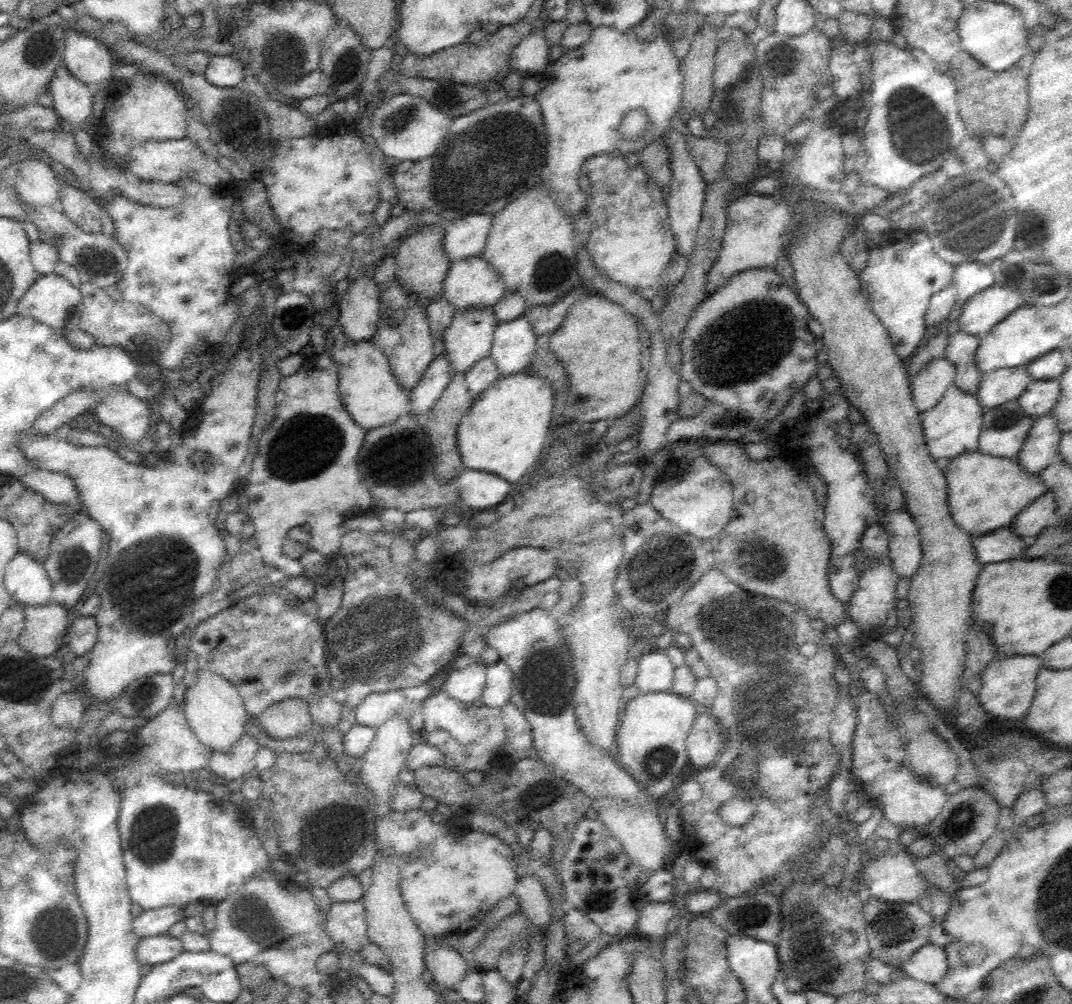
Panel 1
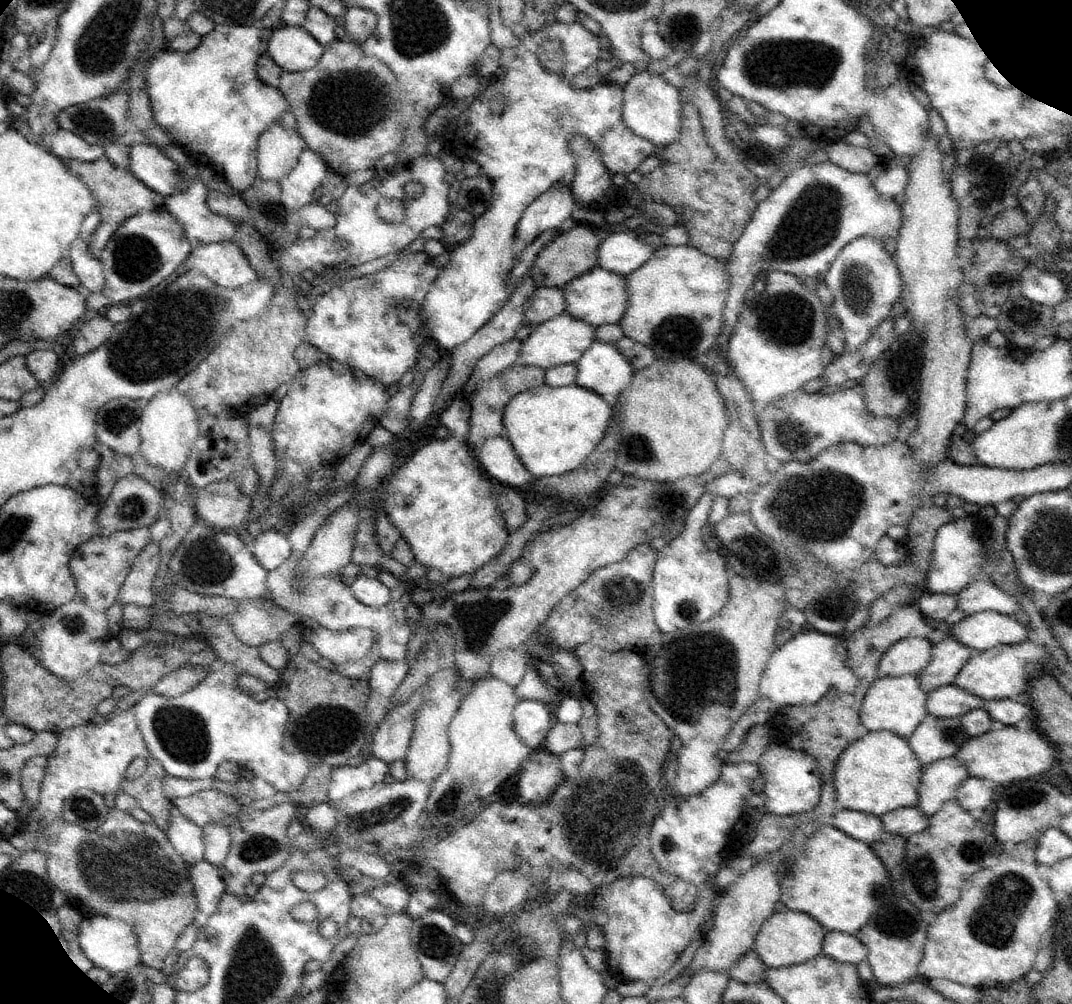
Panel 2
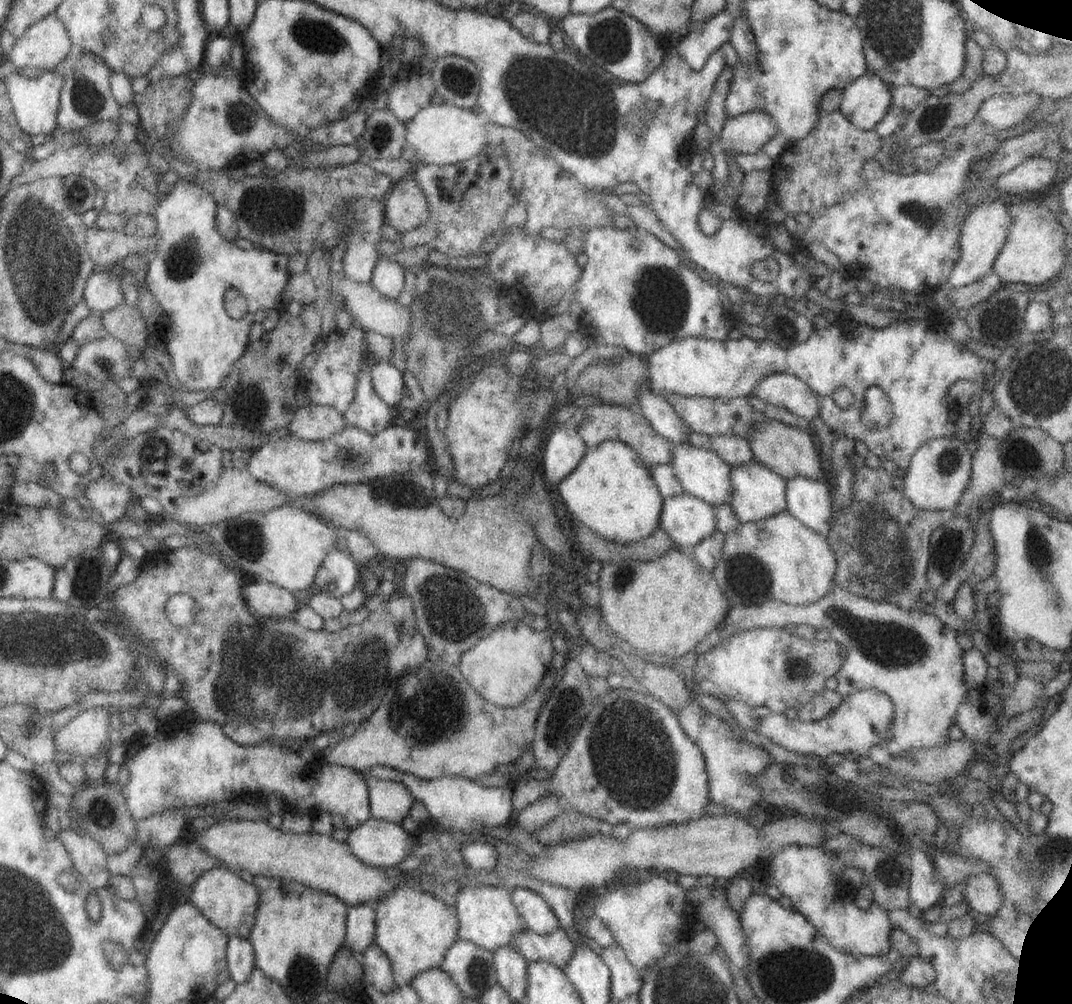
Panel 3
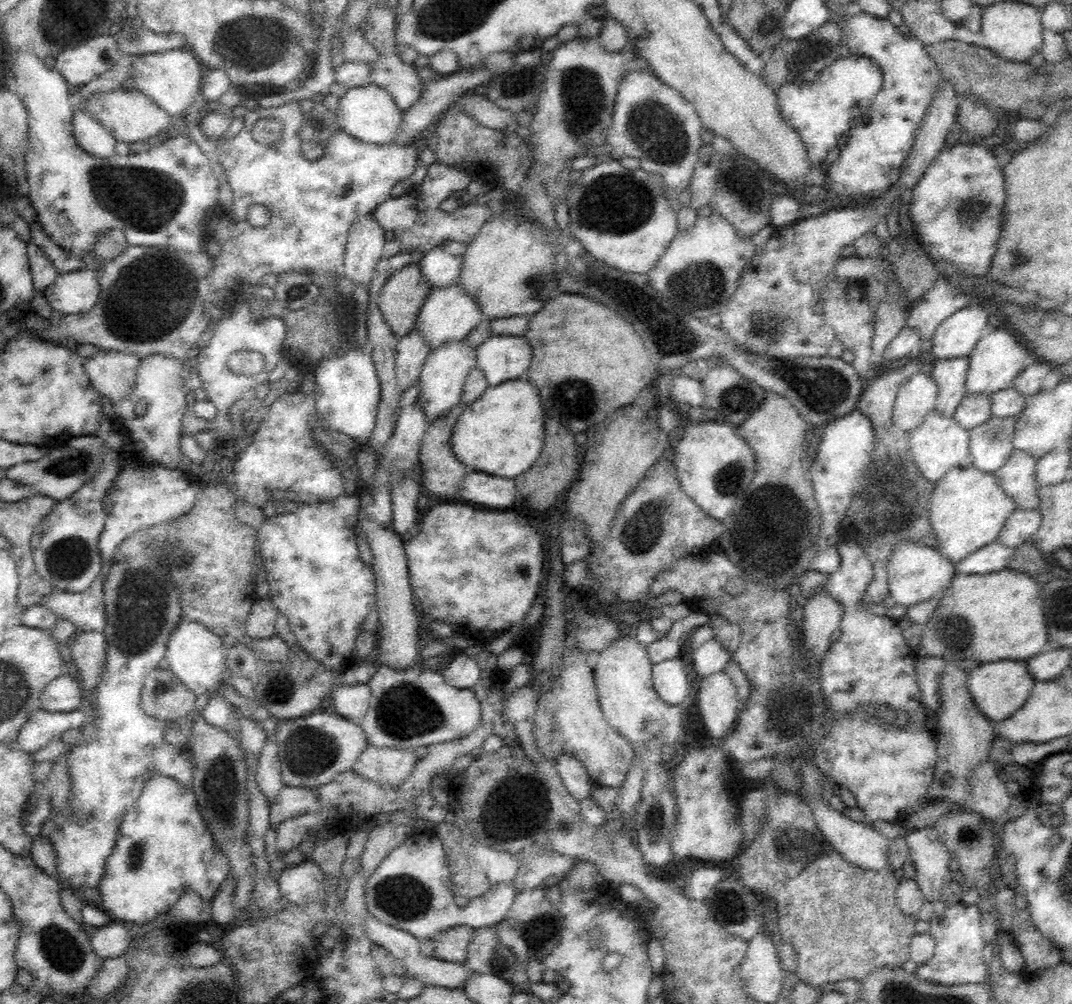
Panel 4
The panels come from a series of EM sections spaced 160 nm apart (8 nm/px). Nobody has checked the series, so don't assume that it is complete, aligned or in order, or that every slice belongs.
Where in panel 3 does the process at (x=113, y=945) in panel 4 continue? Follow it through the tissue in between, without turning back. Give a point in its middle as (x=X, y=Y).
(x=242, y=1)

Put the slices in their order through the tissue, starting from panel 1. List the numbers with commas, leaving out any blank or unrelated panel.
1, 3, 2, 4

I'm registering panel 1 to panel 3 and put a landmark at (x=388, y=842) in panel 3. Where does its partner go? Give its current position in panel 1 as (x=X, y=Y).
(x=904, y=547)

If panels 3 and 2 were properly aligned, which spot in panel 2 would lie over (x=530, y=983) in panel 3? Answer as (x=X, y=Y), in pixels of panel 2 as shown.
(x=980, y=687)

